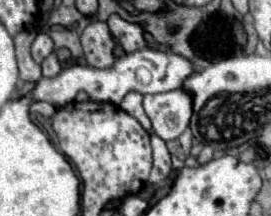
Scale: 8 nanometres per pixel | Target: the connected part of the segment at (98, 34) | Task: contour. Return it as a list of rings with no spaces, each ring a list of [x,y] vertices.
[[[91,22],[83,34],[81,34],[83,54],[89,66],[93,68],[109,68],[115,62],[113,48],[115,40],[111,38],[111,32],[105,22]]]

